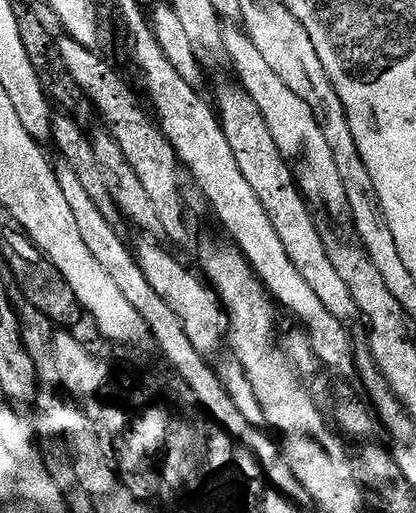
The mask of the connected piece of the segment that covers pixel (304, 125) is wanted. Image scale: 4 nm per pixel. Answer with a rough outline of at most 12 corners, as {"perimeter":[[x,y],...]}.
{"perimeter":[[244,31],[221,34],[236,83],[295,162],[301,195],[349,211],[331,148]]}

